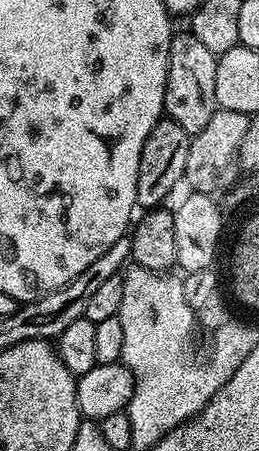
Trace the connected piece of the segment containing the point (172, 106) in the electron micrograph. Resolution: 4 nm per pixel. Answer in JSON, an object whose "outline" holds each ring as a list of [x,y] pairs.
{"outline":[[[190,31],[177,32],[172,39],[168,56],[168,78],[166,79],[166,95],[164,111],[167,120],[178,123],[189,135],[194,135],[210,123],[216,114],[217,104],[214,95],[214,71],[217,54],[210,52],[203,43],[198,43]]]}

